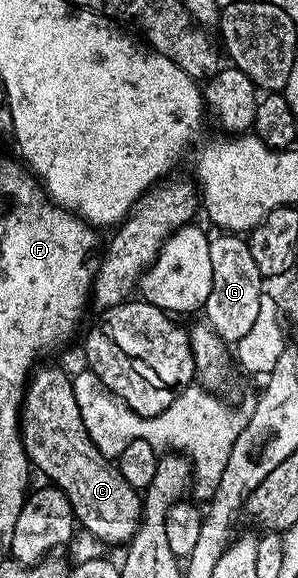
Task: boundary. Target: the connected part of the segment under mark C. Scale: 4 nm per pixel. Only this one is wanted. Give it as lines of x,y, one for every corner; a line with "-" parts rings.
47,362
34,369
30,381
26,385
25,400
21,411
21,441
29,458
30,465
47,478
54,487
60,489
72,506
76,523
101,541
102,545
128,545
141,524
142,506
144,504
140,491
125,478
116,463
105,457
87,434
79,411
79,404
75,399
72,377
63,369

